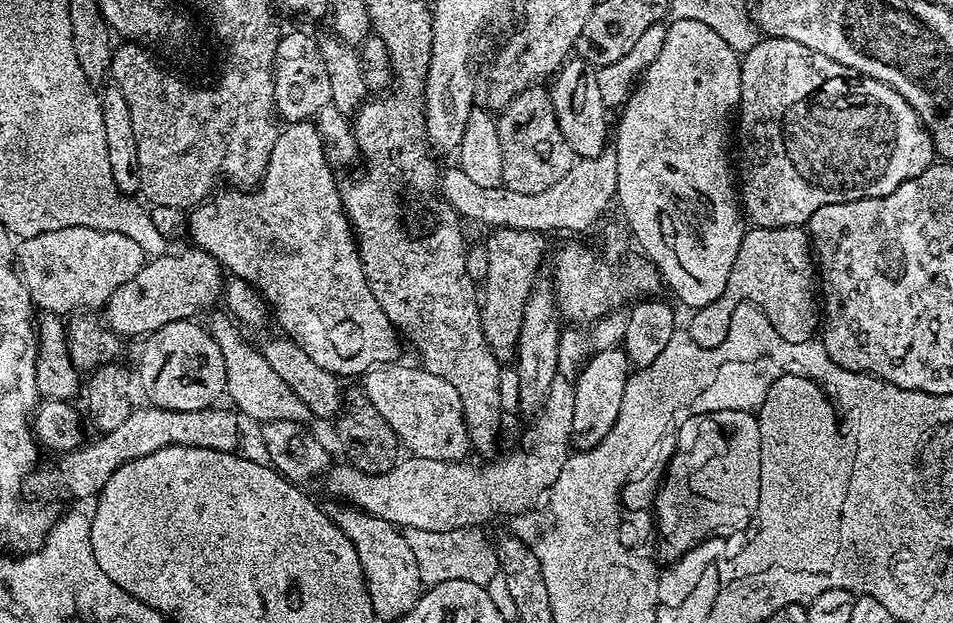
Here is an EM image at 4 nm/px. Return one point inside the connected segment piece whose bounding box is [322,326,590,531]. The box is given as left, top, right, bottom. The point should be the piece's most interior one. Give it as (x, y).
(421, 493)

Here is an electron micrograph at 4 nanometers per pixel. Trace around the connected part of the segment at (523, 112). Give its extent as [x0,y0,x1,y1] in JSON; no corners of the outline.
[495,86,572,194]

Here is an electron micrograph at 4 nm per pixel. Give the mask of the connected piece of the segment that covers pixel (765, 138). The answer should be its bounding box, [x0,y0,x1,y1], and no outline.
[738,36,934,228]

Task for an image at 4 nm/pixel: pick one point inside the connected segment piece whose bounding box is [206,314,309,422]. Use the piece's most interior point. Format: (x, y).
(251, 383)

